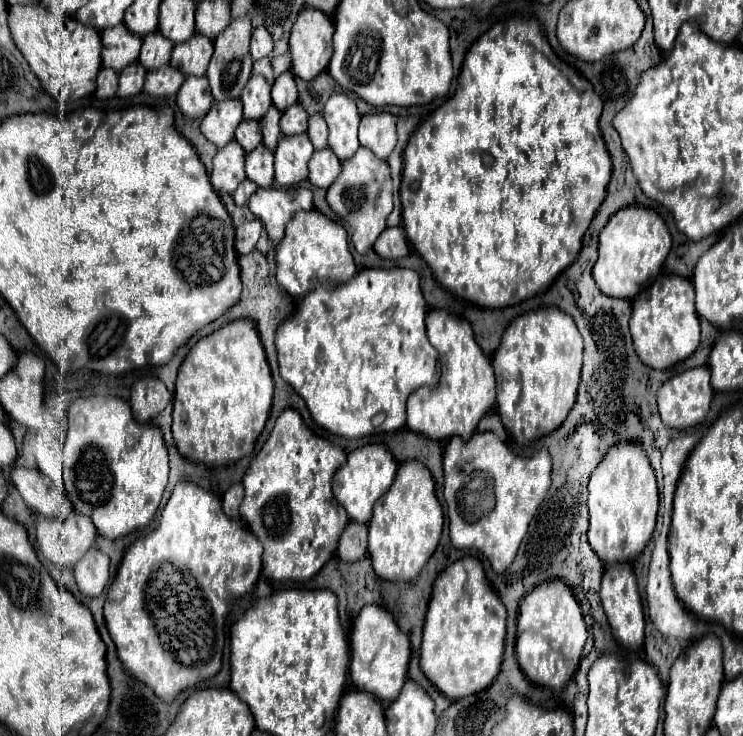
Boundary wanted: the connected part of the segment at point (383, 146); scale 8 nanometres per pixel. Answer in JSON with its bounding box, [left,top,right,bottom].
[359,112,397,160]

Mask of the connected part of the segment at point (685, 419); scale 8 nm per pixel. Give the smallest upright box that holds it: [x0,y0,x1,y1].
[657,366,714,428]

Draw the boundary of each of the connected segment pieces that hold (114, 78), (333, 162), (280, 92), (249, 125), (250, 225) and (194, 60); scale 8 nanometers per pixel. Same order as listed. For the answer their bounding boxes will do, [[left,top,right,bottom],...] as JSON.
[[95,68,119,98],[309,148,341,188],[273,70,297,110],[235,120,263,152],[235,220,261,254],[171,34,213,76]]

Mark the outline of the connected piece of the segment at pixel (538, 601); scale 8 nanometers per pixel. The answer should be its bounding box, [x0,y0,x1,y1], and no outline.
[517,580,587,694]

